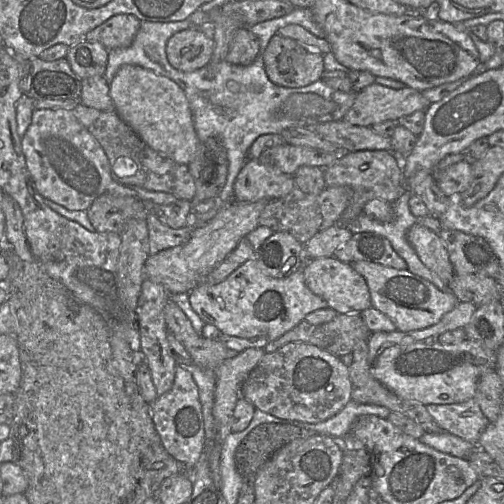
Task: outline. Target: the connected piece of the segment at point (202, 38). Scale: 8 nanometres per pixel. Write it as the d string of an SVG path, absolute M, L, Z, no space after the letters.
M189 28L169 38L166 54L174 68L183 72L192 72L211 62L214 47L213 39L201 29Z

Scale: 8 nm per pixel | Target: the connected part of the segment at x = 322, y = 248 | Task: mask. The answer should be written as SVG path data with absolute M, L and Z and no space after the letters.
M335 224L315 234L305 246L305 261L334 255L335 250L347 242L353 233L342 224Z

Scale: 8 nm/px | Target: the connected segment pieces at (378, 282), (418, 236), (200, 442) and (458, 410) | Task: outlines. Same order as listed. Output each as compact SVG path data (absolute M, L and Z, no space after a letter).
M365 260L349 264L365 279L370 290L371 305L388 316L399 331L409 332L434 325L459 302L452 292L442 292L433 283L408 269L399 270Z
M417 222L409 228L407 240L424 265L449 286L455 272L440 235Z
M177 365L171 389L149 405L155 429L166 451L177 461L194 468L205 449L205 428L198 387L191 372Z
M474 397L462 403L428 404L425 407L443 431L475 445L489 424Z

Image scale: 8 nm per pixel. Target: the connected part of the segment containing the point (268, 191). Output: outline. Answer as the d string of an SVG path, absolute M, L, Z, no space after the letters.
M247 159L235 180L232 201L271 200L286 196L295 187L293 175L258 159Z

